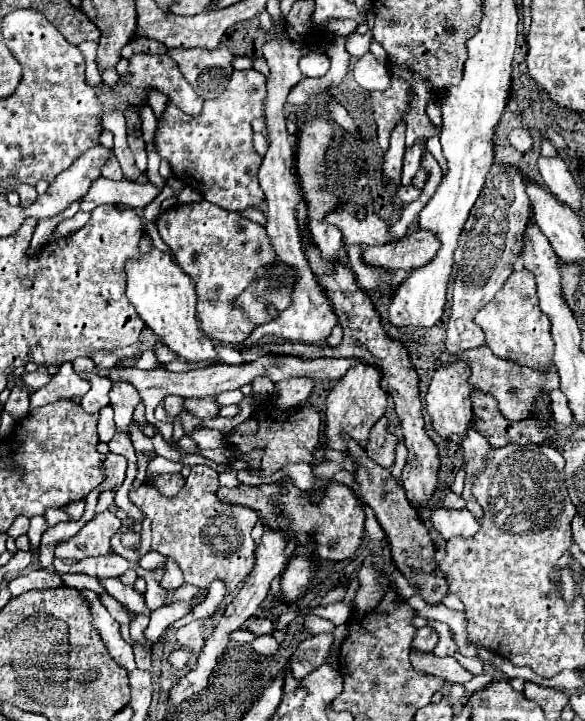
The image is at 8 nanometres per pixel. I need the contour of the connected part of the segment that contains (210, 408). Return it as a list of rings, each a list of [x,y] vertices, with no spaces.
[[[189,398],[185,402],[185,408],[189,414],[193,414],[197,418],[213,418],[219,412],[215,398]]]

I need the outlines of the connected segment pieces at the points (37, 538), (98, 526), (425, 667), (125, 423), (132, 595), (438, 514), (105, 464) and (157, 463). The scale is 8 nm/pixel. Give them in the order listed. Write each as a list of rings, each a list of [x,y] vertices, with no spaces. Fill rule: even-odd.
[[[34,516],[30,518],[29,540],[31,540],[31,548],[37,548],[41,542],[43,532],[47,530],[47,522],[43,516]]]
[[[113,512],[97,514],[91,522],[87,522],[77,536],[73,536],[69,542],[63,542],[57,546],[55,556],[57,558],[89,558],[89,556],[105,556],[111,550],[111,536],[121,528],[121,520]]]
[[[413,652],[411,664],[413,664],[413,668],[417,668],[417,672],[427,672],[427,674],[439,676],[449,684],[465,684],[473,678],[473,674],[469,670],[465,670],[453,656],[439,658],[435,654]]]
[[[113,384],[109,396],[111,396],[111,406],[115,410],[117,428],[123,430],[123,432],[129,432],[133,410],[141,402],[135,386],[131,386],[131,384]]]
[[[119,578],[99,579],[99,582],[124,607],[150,617],[151,610],[147,608],[144,596],[133,586],[124,585]]]
[[[437,508],[431,514],[433,526],[441,532],[441,536],[445,540],[453,538],[453,536],[461,536],[461,538],[473,538],[477,534],[477,530],[481,530],[481,520],[475,520],[475,516],[463,508],[463,510],[445,510],[445,508]]]
[[[107,454],[99,466],[99,470],[103,470],[103,474],[105,474],[103,482],[99,484],[99,490],[105,492],[105,490],[119,488],[125,480],[125,468],[127,468],[127,458],[123,458],[119,454]]]
[[[155,457],[151,460],[146,470],[146,479],[151,478],[151,476],[156,476],[159,474],[173,474],[180,473],[183,465],[179,462],[173,462],[170,466],[170,461],[162,457]]]

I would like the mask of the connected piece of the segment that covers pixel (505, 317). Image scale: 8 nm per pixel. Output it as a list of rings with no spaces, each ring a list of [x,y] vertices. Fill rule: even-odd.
[[[529,270],[513,272],[505,286],[495,294],[493,302],[489,302],[485,310],[479,310],[475,322],[483,328],[485,344],[495,356],[511,360],[519,366],[535,368],[539,372],[547,372],[551,368],[551,320],[539,310],[539,298],[535,298],[535,278],[531,278]]]

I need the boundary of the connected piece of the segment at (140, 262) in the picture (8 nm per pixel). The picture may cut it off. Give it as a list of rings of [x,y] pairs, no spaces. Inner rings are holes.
[[[151,244],[147,254],[127,260],[125,274],[127,274],[127,298],[131,300],[143,322],[155,334],[163,336],[169,350],[173,350],[185,362],[217,360],[213,342],[199,328],[199,320],[195,314],[197,304],[195,282],[191,280],[189,274],[181,270],[171,252],[163,252]]]

